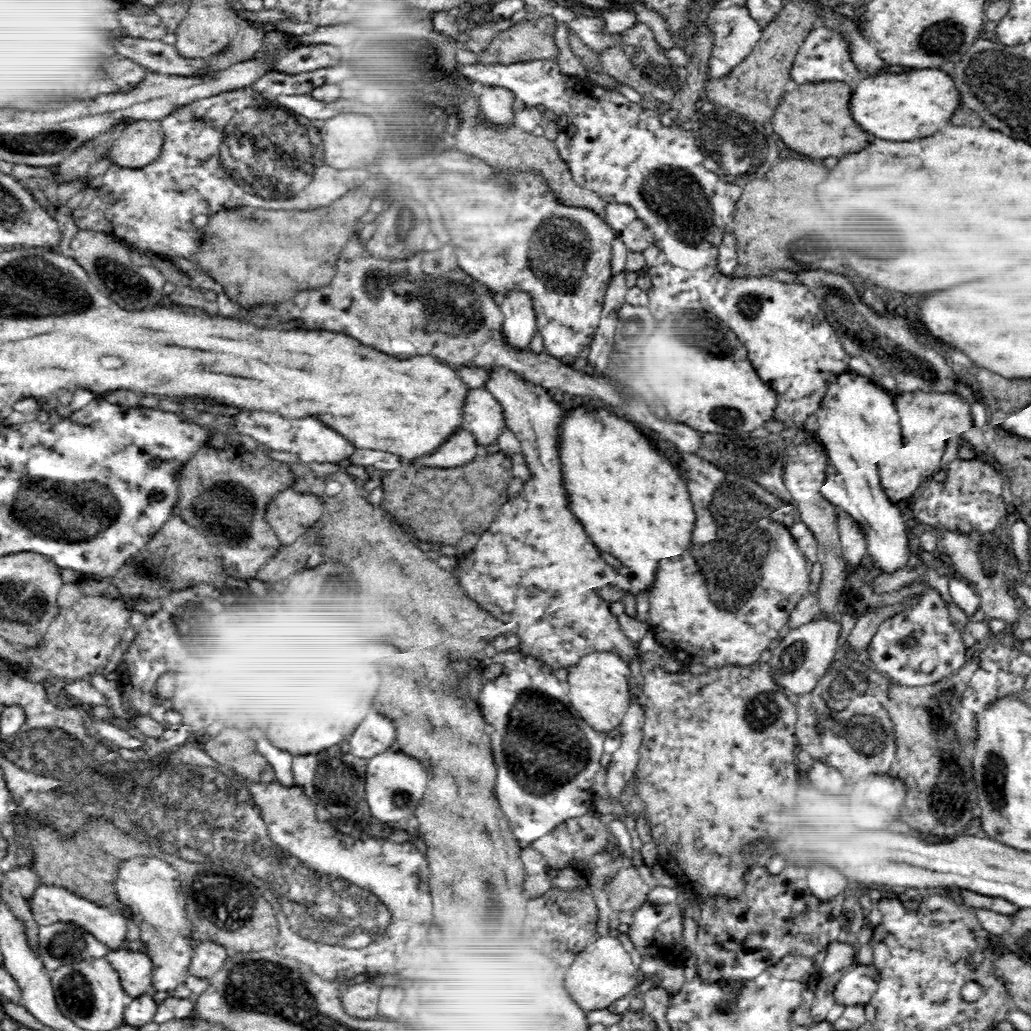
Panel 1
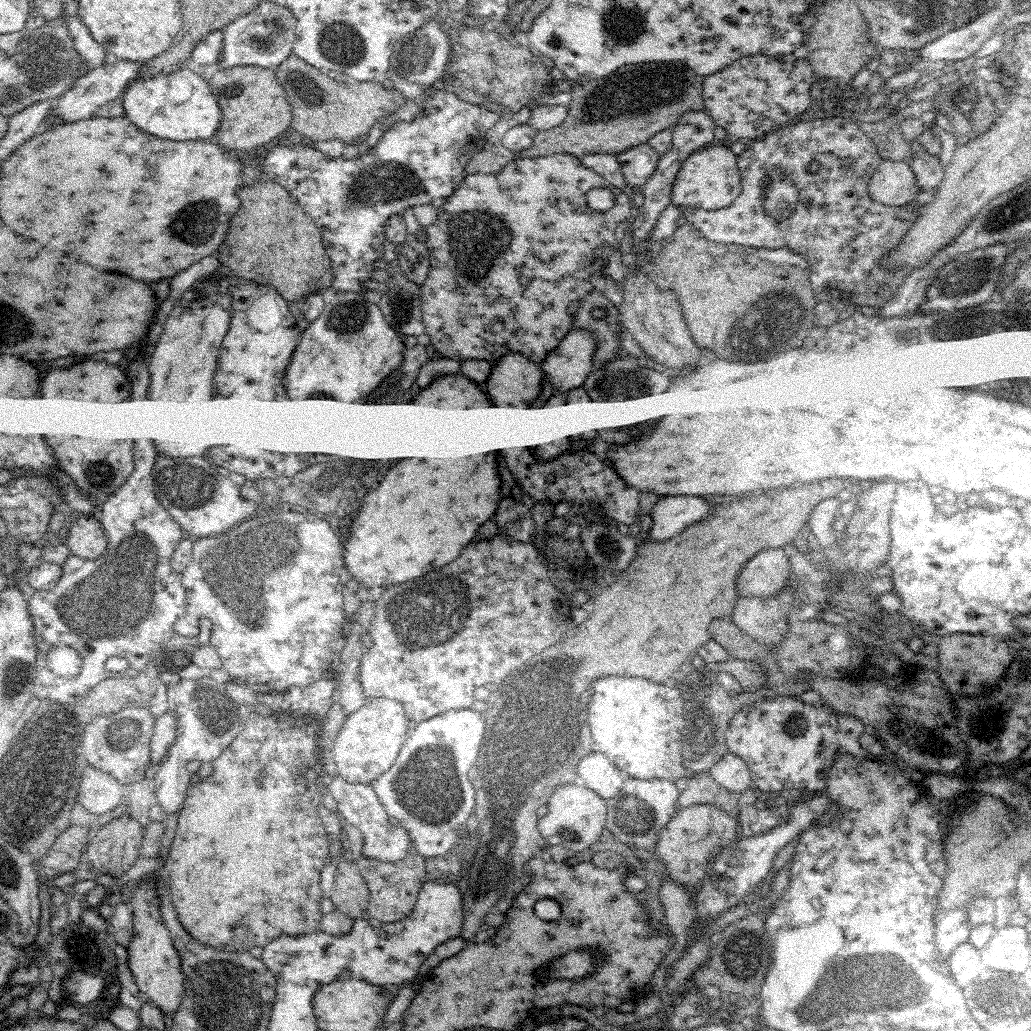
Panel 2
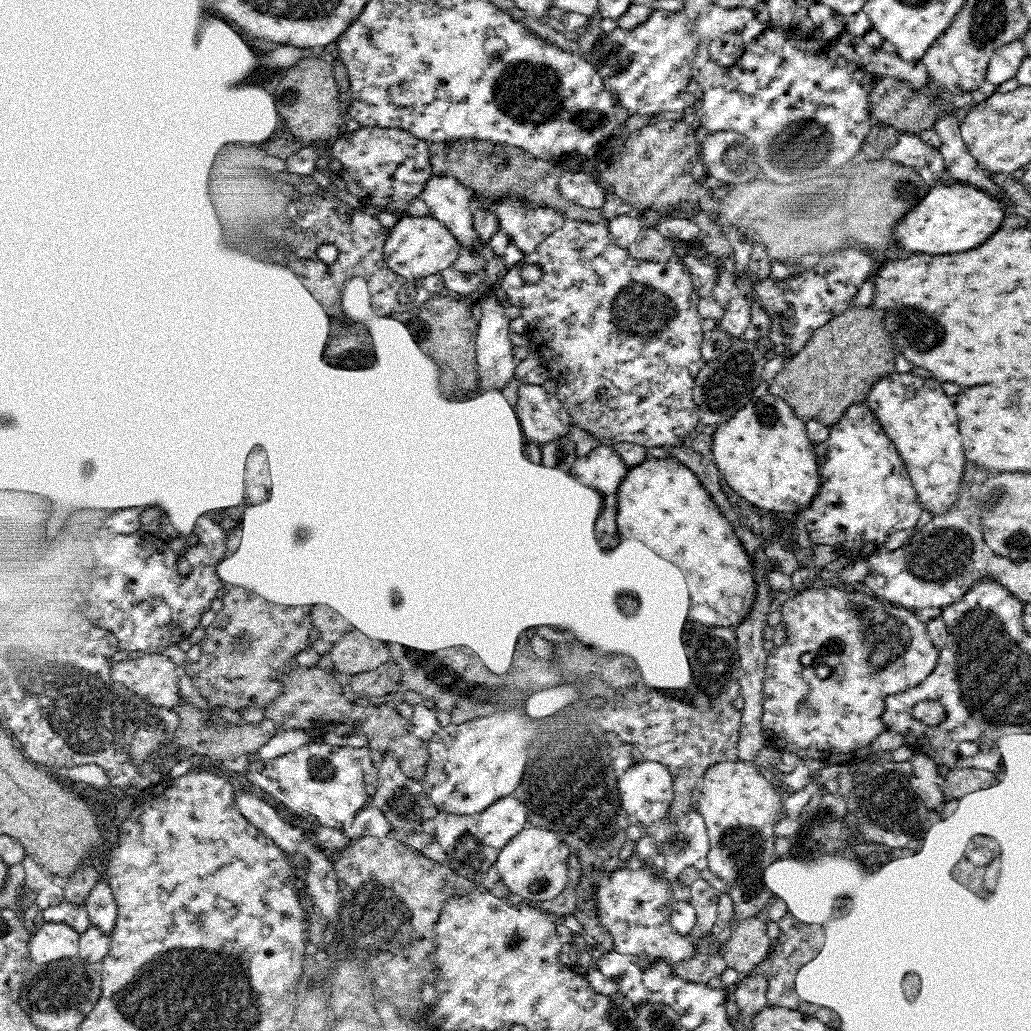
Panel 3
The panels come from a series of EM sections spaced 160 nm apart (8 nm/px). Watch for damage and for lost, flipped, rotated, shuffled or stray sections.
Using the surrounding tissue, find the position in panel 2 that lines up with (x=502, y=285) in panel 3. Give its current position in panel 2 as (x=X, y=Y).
(x=635, y=215)

